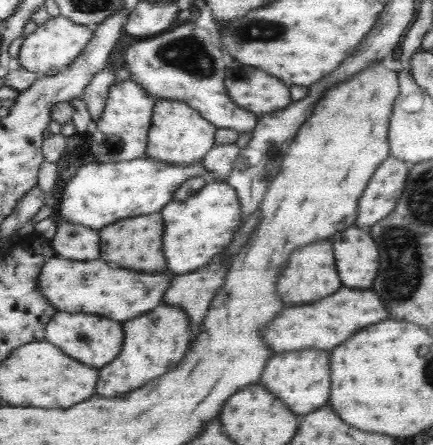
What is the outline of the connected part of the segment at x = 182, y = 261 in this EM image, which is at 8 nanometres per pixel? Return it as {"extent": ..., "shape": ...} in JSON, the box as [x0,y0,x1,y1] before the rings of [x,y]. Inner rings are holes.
{"extent":[159,181,241,274],"shape":[[[207,181],[197,193],[183,202],[167,202],[167,210],[159,210],[167,218],[167,238],[163,238],[163,250],[167,250],[167,270],[173,274],[187,274],[203,266],[211,256],[221,252],[233,232],[239,226],[241,212],[234,188],[221,181]]]}

